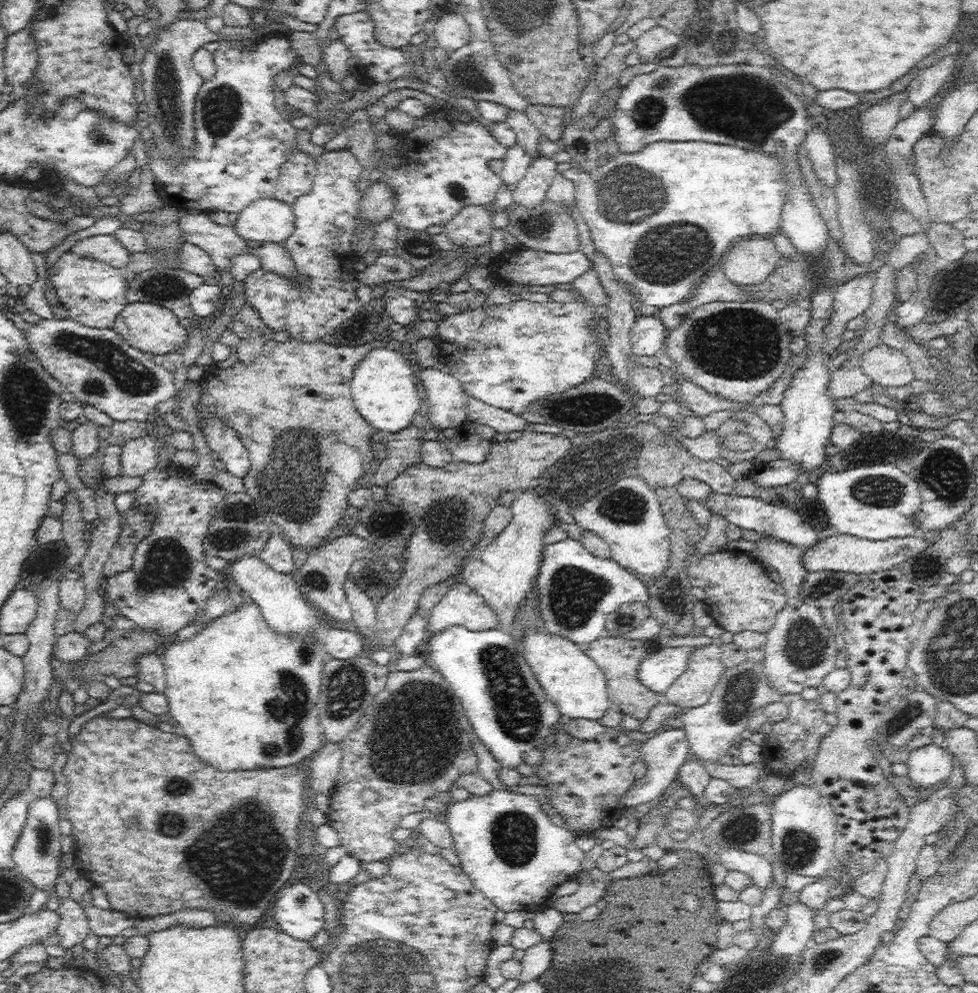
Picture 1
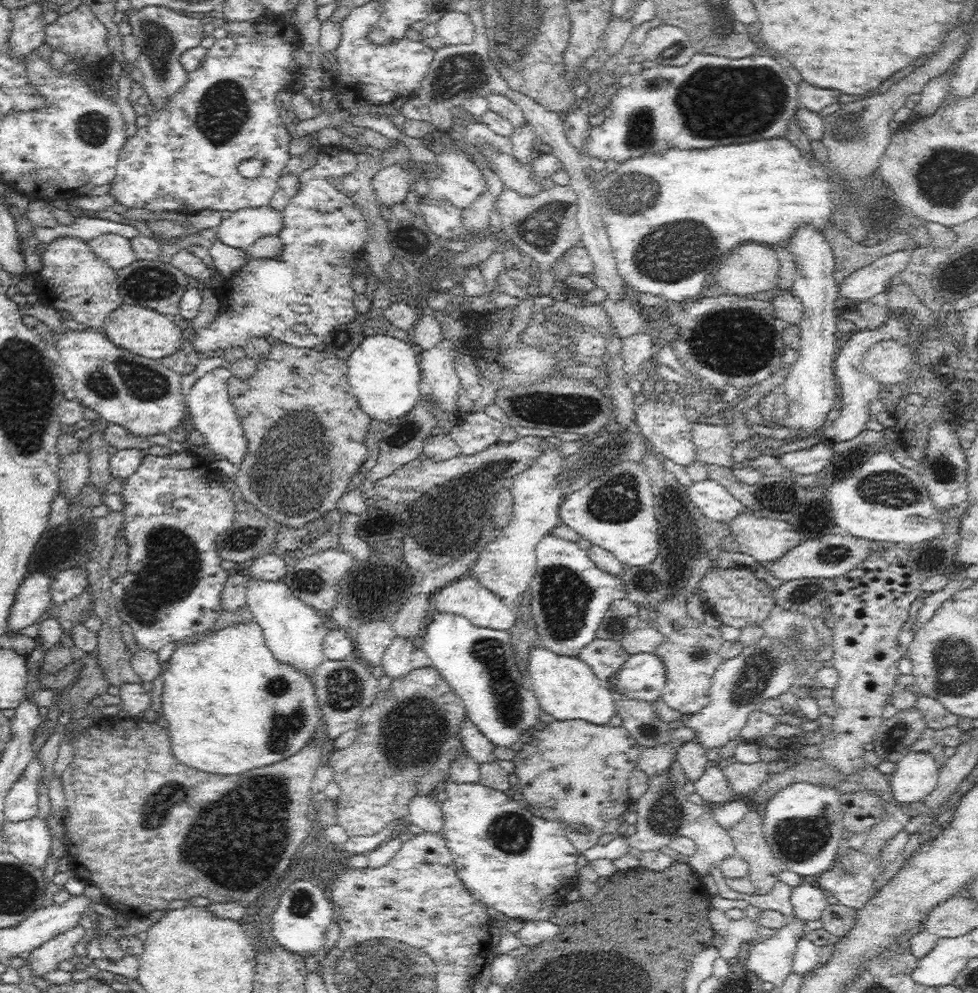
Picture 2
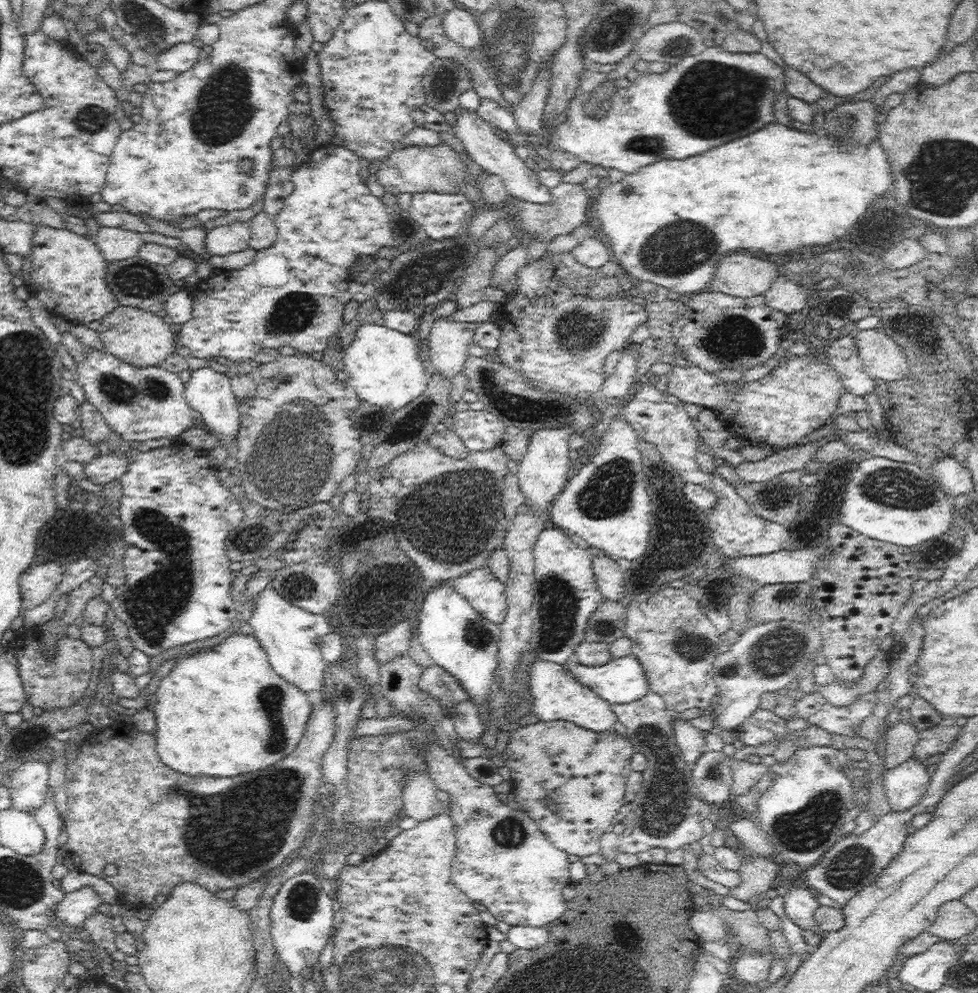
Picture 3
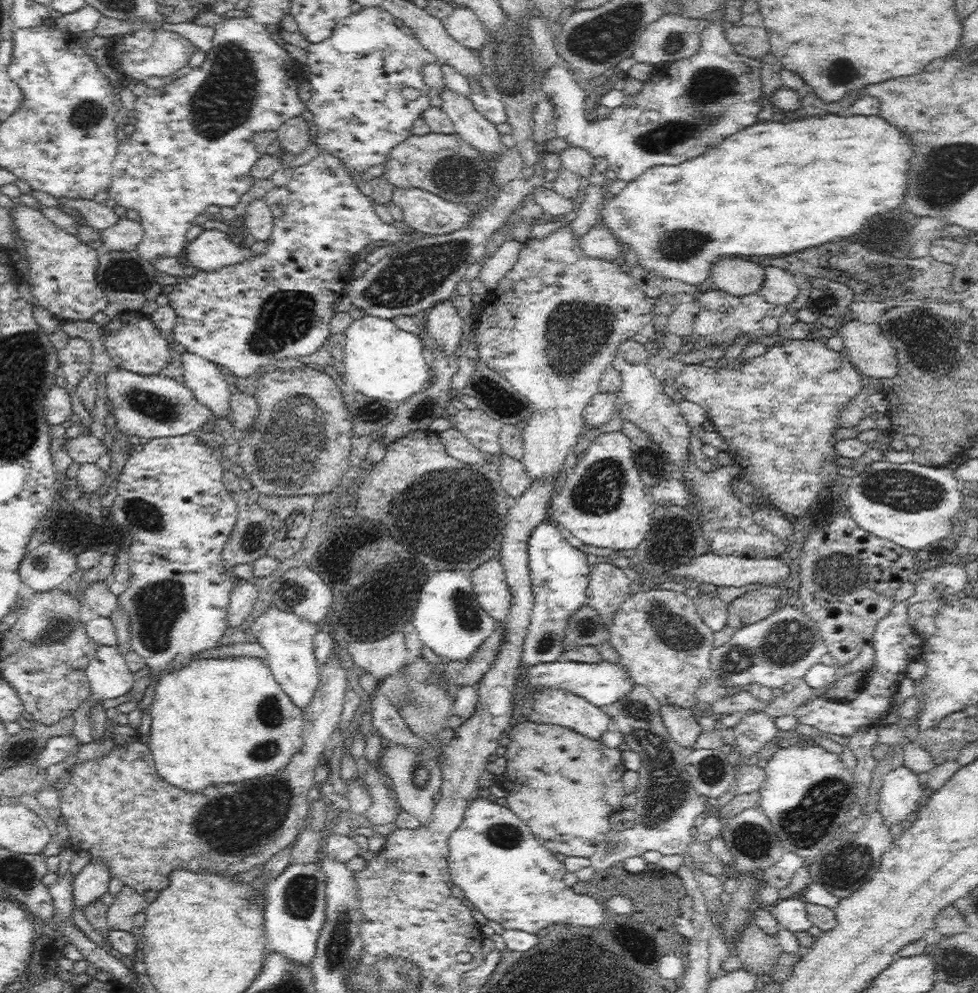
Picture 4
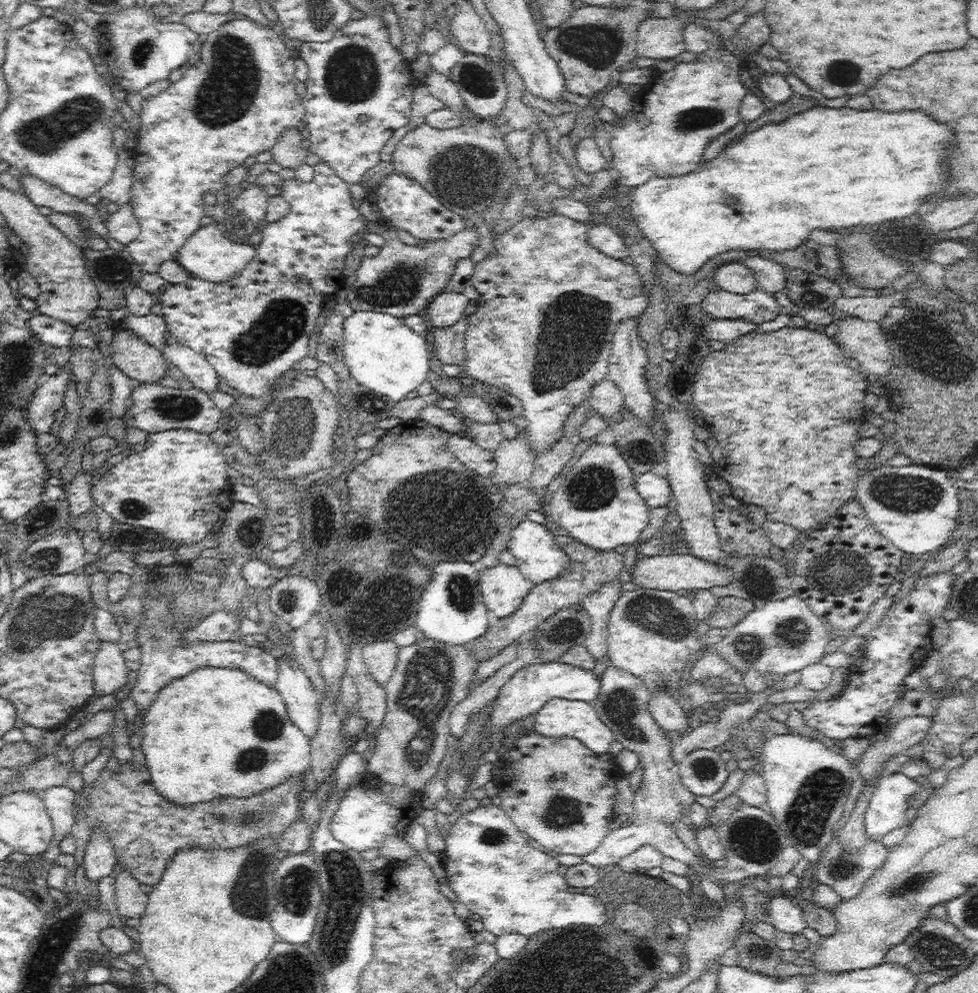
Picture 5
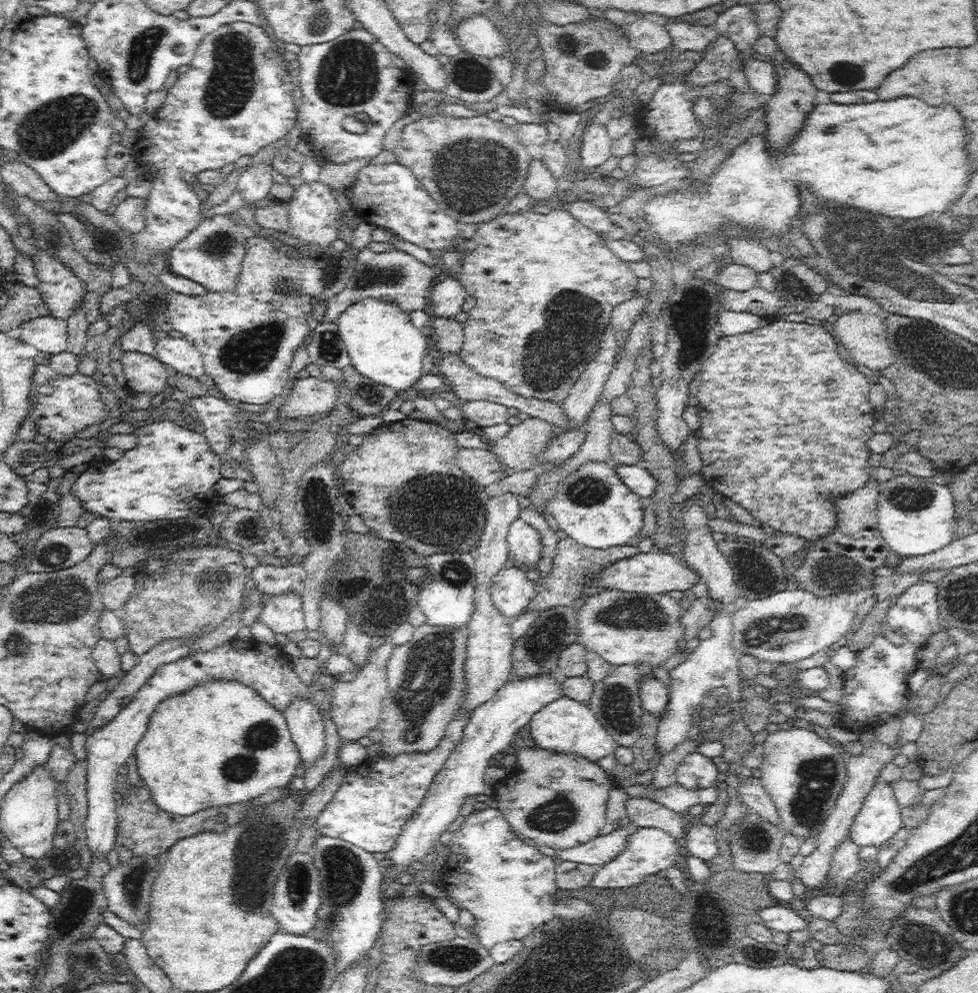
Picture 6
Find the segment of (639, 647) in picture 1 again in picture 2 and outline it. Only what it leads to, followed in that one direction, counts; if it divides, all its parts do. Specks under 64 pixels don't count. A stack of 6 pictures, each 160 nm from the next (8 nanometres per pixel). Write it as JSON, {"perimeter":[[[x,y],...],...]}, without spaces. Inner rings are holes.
{"perimeter":[[[598,637],[584,646],[577,655],[580,660],[590,666],[606,686],[630,656],[631,654],[626,652],[620,641],[604,640]]]}

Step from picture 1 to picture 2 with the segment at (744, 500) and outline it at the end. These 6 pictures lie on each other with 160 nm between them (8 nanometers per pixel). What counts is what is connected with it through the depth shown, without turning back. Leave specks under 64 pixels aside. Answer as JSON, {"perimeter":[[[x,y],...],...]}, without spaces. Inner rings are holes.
{"perimeter":[[[694,479],[694,483],[687,488],[692,503],[712,521],[722,523],[732,522],[742,512],[752,512],[731,496],[728,488],[718,482],[705,479]]]}

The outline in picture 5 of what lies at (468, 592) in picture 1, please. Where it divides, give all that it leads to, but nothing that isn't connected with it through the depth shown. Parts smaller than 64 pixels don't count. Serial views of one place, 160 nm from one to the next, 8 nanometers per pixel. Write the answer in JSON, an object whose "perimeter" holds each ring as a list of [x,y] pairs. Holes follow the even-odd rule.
{"perimeter":[[[498,563],[487,569],[480,567],[479,575],[482,601],[497,620],[516,612],[534,586],[517,565]]]}

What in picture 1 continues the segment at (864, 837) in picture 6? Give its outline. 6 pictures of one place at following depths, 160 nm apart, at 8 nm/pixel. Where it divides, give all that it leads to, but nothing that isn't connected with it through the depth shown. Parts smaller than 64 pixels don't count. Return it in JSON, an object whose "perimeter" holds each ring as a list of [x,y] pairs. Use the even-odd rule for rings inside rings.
{"perimeter":[[[934,743],[909,752],[907,759],[908,776],[911,785],[920,788],[924,793],[934,784],[946,782],[954,764],[953,753],[934,745]]]}

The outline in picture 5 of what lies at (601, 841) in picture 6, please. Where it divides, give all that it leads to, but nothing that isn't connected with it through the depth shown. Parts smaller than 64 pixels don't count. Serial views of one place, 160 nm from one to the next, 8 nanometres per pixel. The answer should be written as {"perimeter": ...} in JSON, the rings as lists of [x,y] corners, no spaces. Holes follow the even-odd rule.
{"perimeter":[[[610,664],[600,677],[600,692],[598,692],[596,700],[591,702],[594,710],[598,713],[598,717],[602,719],[602,722],[606,726],[610,727],[615,740],[621,743],[624,749],[633,751],[639,756],[639,764],[641,764],[643,776],[639,790],[634,792],[634,815],[631,817],[629,823],[623,824],[619,829],[610,830],[594,852],[582,856],[583,862],[598,868],[606,866],[606,864],[616,864],[620,858],[628,856],[631,852],[638,850],[640,846],[644,846],[644,844],[651,844],[664,856],[682,860],[686,864],[694,864],[696,860],[699,860],[698,856],[694,852],[692,854],[690,848],[680,840],[680,837],[676,835],[676,829],[674,829],[674,822],[681,820],[682,812],[690,812],[691,805],[696,803],[696,795],[682,784],[682,779],[679,775],[679,765],[676,764],[676,761],[672,759],[671,755],[672,742],[660,731],[658,723],[656,723],[650,711],[648,711],[647,704],[648,700],[650,700],[650,694],[651,692],[648,690],[648,687],[644,686],[644,683],[640,679]]]}

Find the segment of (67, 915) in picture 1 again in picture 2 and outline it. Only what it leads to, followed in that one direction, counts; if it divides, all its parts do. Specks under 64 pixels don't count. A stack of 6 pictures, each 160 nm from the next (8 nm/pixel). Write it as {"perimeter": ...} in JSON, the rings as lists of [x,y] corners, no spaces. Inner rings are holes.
{"perimeter":[[[78,924],[63,934],[57,935],[38,949],[26,955],[33,976],[43,977],[45,974],[58,970],[58,964],[70,961],[74,956],[74,946],[84,938],[85,928]]]}

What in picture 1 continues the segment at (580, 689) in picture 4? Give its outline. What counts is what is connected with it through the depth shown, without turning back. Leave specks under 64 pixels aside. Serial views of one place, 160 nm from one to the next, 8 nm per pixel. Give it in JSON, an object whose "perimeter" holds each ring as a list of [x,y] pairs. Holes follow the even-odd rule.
{"perimeter":[[[694,647],[652,648],[638,666],[638,679],[653,693],[663,695],[686,670]]]}

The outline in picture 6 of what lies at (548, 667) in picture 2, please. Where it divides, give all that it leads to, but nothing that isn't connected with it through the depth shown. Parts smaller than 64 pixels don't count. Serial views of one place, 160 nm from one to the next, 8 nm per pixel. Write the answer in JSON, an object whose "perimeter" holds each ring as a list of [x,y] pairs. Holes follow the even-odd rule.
{"perimeter":[[[564,695],[538,710],[529,724],[536,746],[556,754],[580,754],[589,761],[596,761],[614,753],[616,748],[614,739],[602,726],[596,713],[586,703]]]}

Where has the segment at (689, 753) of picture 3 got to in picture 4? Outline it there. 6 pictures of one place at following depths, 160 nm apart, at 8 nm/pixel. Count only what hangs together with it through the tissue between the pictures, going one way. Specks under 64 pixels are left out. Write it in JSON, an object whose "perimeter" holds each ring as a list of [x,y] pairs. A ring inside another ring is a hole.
{"perimeter":[[[662,704],[660,715],[669,736],[685,751],[689,751],[690,747],[698,741],[701,732],[701,727],[696,721],[696,716],[692,716],[691,709]]]}

